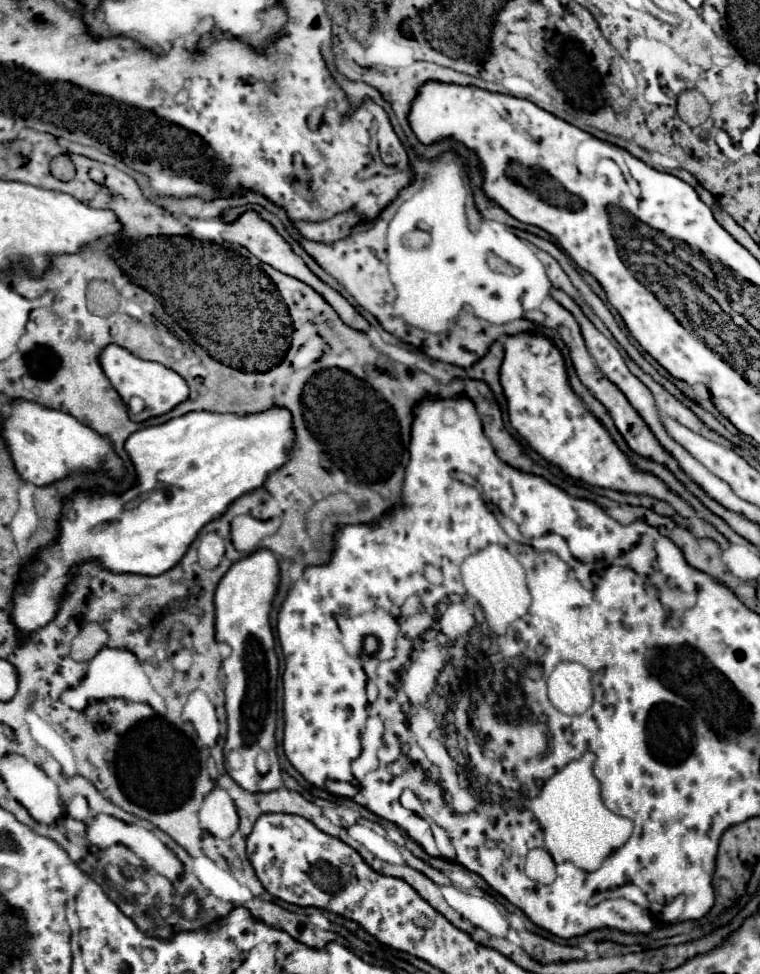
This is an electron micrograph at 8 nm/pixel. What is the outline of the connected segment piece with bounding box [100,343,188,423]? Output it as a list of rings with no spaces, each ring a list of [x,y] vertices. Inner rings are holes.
[[[106,345],[102,351],[100,351],[100,365],[106,373],[106,377],[110,379],[112,387],[120,393],[120,397],[124,399],[124,403],[130,401],[130,397],[142,397],[146,407],[142,413],[138,415],[132,415],[134,421],[146,421],[150,417],[158,417],[158,415],[164,415],[168,413],[170,409],[174,409],[178,403],[186,401],[188,399],[188,385],[186,381],[172,369],[156,363],[156,361],[144,361],[136,355],[132,355],[128,349],[120,347],[120,345]]]

